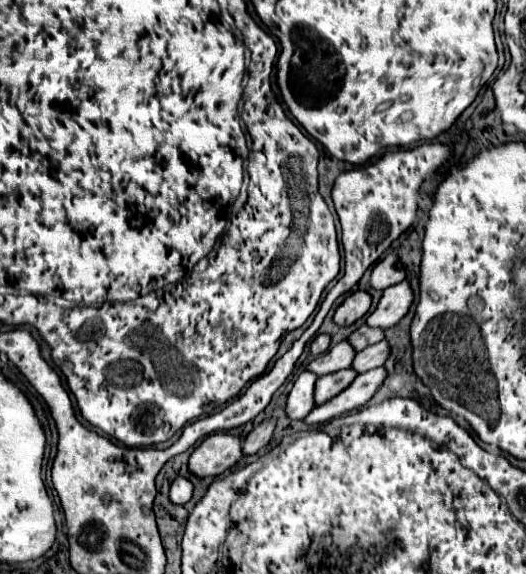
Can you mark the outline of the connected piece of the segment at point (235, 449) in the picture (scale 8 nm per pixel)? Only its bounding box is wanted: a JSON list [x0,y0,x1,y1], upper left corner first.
[189,433,241,477]

